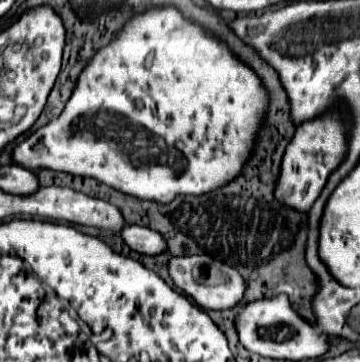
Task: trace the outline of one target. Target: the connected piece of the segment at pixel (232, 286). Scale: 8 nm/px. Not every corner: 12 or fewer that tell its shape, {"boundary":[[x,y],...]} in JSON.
{"boundary":[[207,254],[171,256],[173,284],[201,308],[235,306],[239,272]]}

